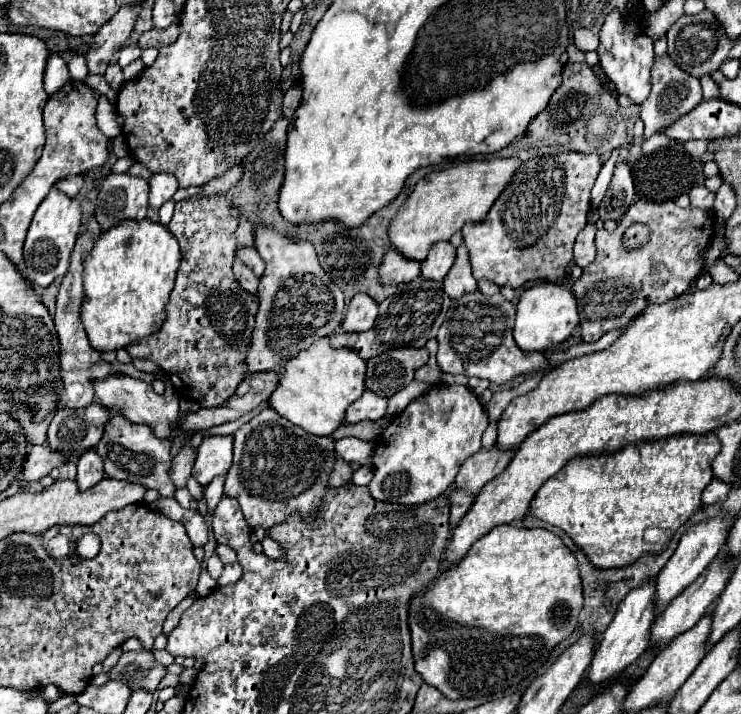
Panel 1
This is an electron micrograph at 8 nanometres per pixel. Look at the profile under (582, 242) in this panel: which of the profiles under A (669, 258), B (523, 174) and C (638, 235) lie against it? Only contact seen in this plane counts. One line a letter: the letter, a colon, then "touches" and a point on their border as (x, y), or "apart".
A: touches (595, 248)
B: touches (575, 241)
C: apart

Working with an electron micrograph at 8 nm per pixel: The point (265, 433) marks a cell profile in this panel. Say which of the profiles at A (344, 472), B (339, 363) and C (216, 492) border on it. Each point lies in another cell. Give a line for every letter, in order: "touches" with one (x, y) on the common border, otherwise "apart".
A: touches (331, 471)
B: touches (298, 425)
C: touches (224, 484)

